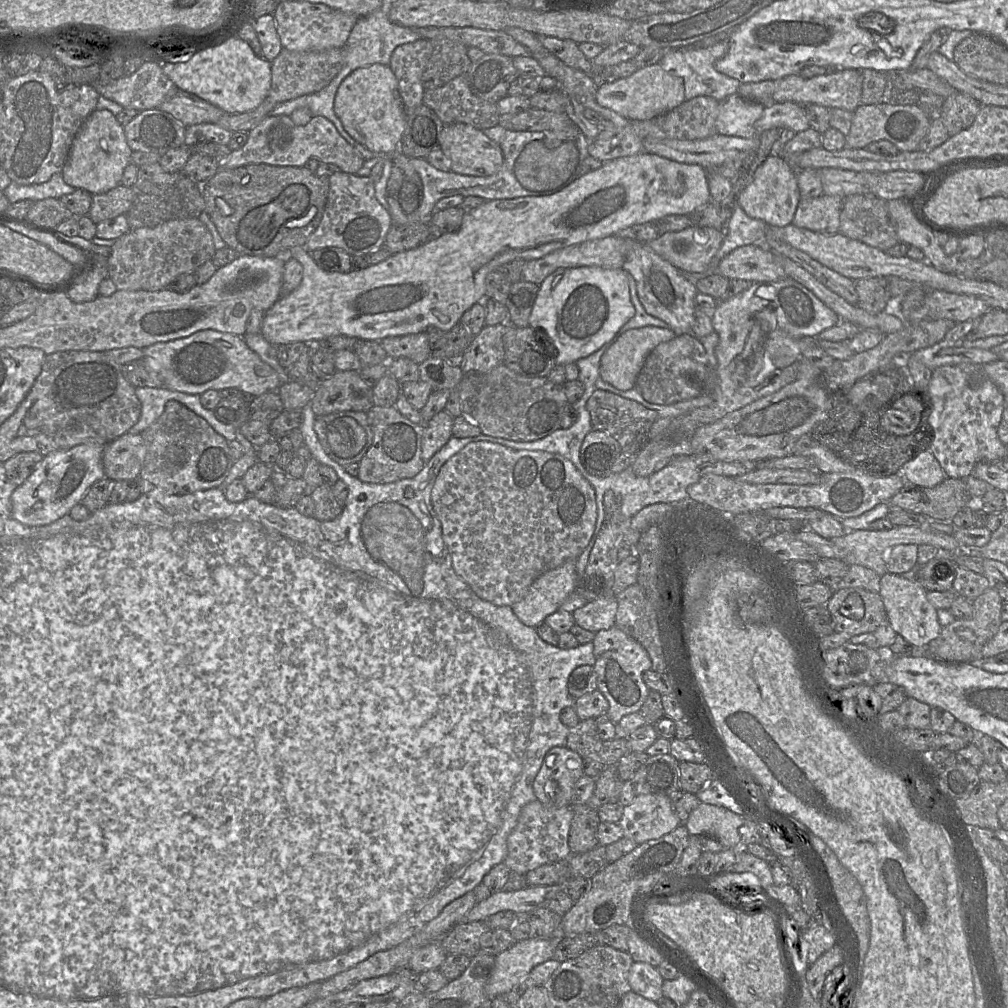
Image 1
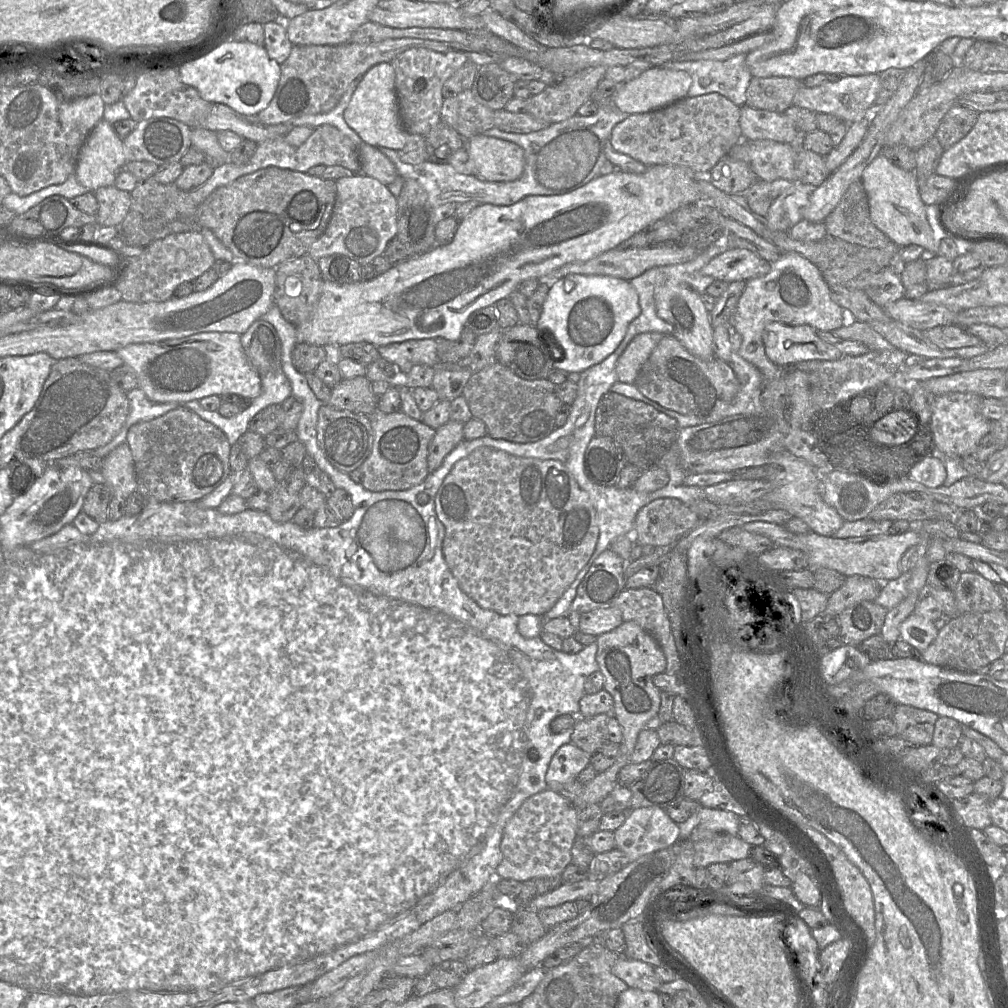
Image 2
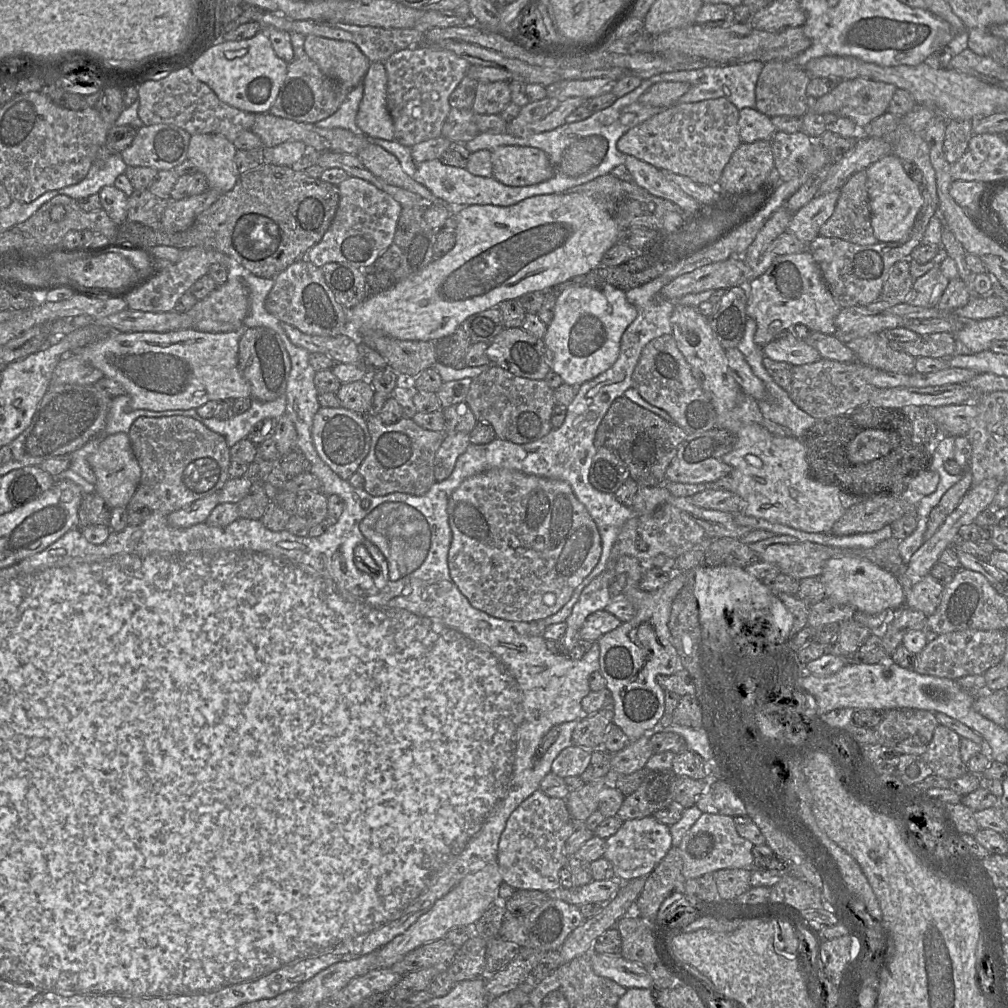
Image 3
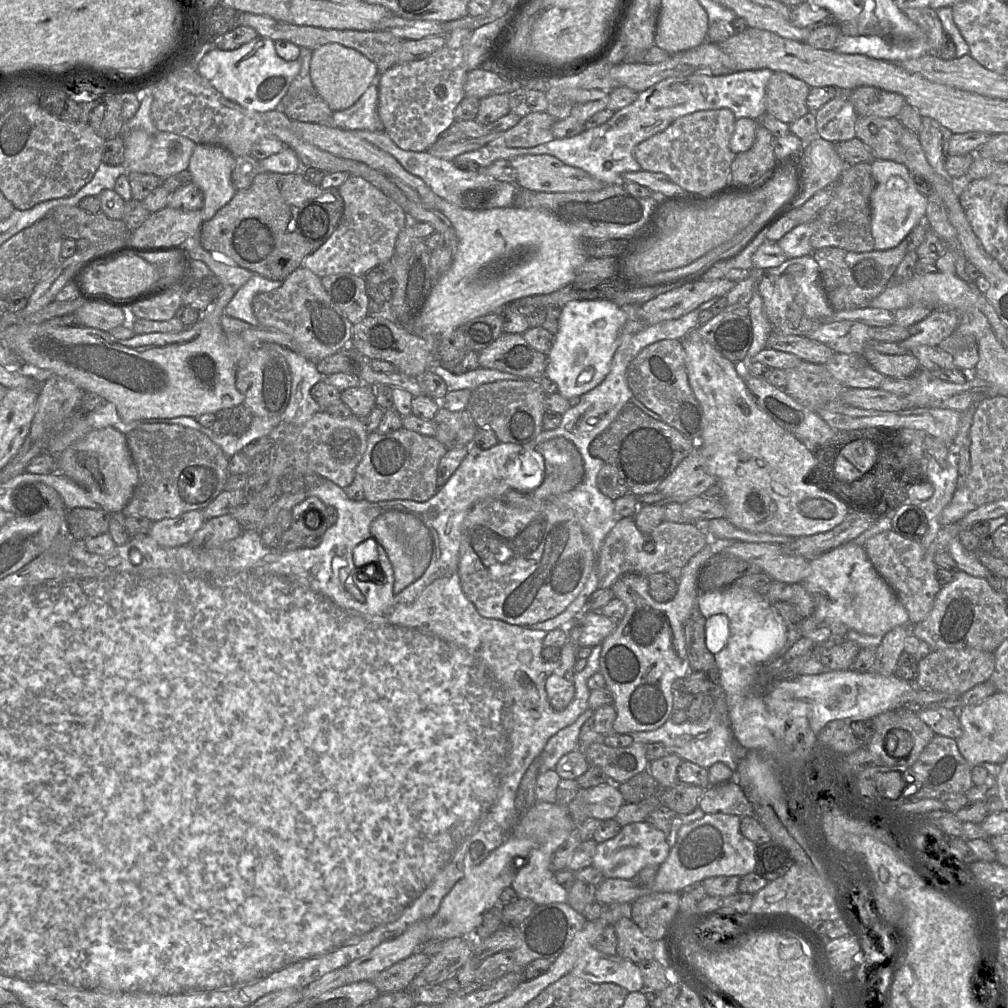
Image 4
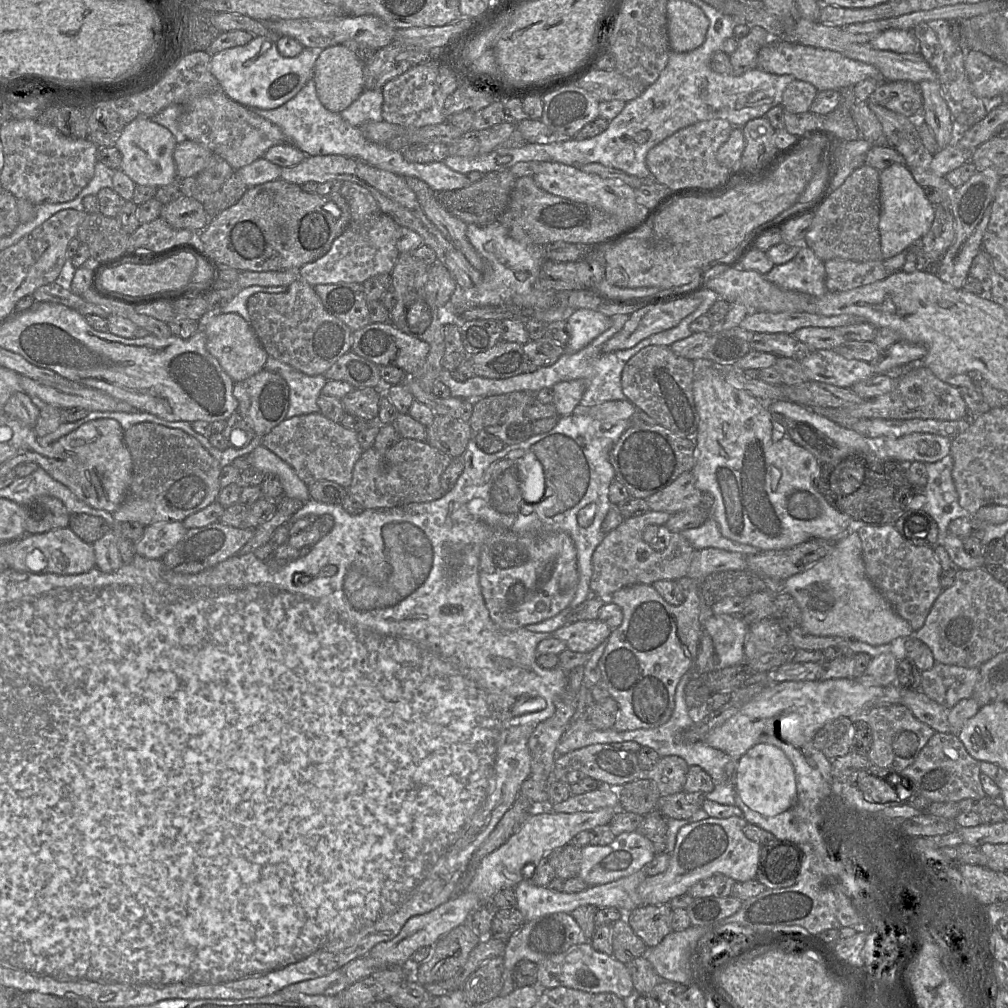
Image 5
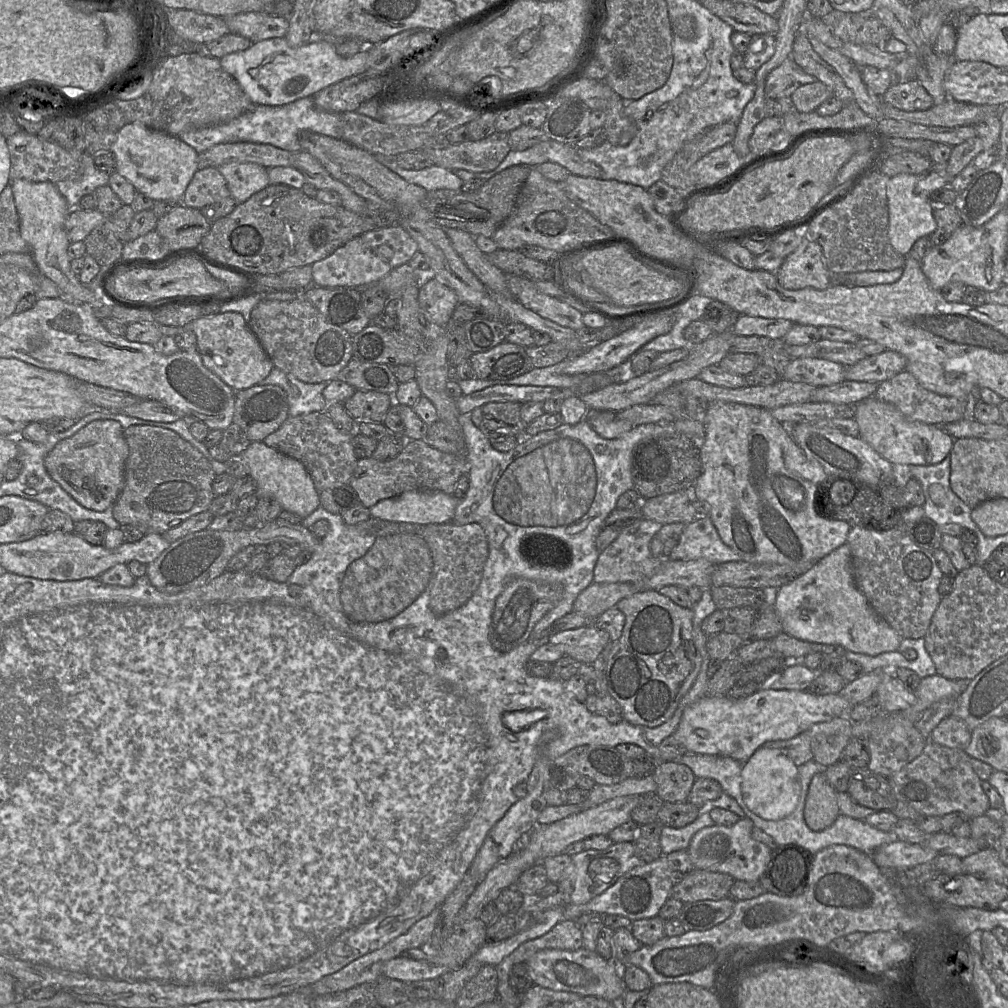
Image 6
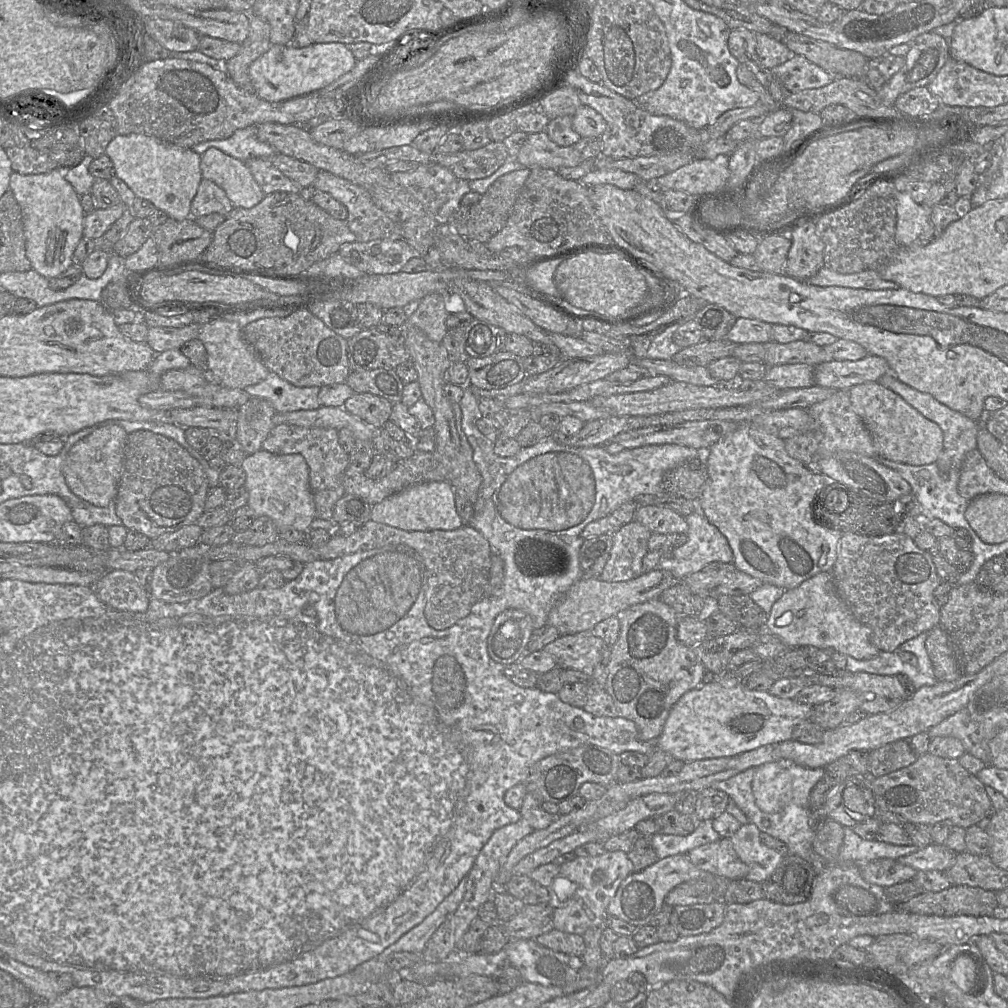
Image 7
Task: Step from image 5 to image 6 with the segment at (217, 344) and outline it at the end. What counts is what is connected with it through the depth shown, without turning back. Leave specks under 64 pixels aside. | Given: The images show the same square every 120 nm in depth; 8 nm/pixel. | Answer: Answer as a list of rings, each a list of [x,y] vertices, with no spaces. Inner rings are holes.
[[[238,312],[201,316],[182,326],[196,335],[197,351],[203,365],[235,391],[258,385],[274,367],[248,323]]]

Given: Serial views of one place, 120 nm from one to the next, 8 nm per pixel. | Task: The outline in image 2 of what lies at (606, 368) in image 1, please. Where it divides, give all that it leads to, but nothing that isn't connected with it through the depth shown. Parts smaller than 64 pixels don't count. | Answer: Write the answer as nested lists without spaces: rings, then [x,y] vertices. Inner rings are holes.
[[[658,332],[636,335],[617,360],[618,382],[634,384],[641,367],[664,336]]]

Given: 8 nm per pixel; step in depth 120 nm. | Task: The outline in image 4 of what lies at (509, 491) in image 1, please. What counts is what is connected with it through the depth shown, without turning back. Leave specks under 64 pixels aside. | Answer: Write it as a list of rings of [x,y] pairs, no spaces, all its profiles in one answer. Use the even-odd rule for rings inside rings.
[[[488,498],[467,513],[461,534],[461,587],[486,618],[527,626],[562,613],[584,588],[595,566],[591,542],[575,513],[549,502],[519,509]]]

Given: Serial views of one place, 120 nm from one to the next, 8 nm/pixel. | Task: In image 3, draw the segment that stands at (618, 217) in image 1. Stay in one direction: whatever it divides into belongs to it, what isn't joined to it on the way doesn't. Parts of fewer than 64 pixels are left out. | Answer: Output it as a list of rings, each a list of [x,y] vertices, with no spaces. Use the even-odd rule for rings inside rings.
[[[554,193],[548,195],[537,195],[520,201],[511,206],[496,205],[470,205],[466,207],[449,206],[451,214],[455,214],[457,226],[454,230],[456,235],[454,247],[440,258],[435,258],[420,272],[407,278],[396,281],[396,283],[387,290],[381,290],[377,294],[369,295],[359,305],[346,309],[346,318],[349,325],[349,333],[354,335],[354,331],[359,329],[378,329],[387,335],[399,339],[410,341],[436,341],[449,336],[462,324],[468,317],[485,311],[506,300],[519,300],[524,294],[535,291],[550,291],[557,285],[560,285],[574,277],[587,274],[592,269],[601,265],[605,253],[618,243],[619,236],[623,229],[618,225],[614,217],[609,213],[605,204],[592,196],[584,193]]]

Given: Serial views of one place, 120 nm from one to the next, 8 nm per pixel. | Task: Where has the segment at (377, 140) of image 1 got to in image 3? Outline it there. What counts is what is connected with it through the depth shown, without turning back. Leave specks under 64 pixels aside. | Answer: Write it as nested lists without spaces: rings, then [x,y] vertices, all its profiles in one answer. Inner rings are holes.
[[[371,63],[362,84],[363,98],[356,124],[367,137],[394,140],[394,125],[386,103],[387,73],[384,63]]]

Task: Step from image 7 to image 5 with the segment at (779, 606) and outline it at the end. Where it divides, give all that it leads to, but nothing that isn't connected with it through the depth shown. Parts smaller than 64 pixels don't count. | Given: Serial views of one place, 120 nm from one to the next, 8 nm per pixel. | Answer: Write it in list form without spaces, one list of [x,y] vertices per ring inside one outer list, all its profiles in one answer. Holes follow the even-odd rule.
[[[853,529],[836,541],[819,561],[785,580],[782,589],[797,602],[802,614],[800,626],[812,635],[840,636],[878,646],[914,633],[867,578],[862,542]]]

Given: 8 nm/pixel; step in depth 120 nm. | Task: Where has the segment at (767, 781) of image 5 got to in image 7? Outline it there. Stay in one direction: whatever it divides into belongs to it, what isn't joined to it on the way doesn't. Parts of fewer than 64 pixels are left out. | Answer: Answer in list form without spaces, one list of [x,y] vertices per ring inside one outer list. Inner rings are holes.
[[[767,762],[755,768],[752,792],[759,809],[772,814],[783,810],[792,798],[788,764]]]

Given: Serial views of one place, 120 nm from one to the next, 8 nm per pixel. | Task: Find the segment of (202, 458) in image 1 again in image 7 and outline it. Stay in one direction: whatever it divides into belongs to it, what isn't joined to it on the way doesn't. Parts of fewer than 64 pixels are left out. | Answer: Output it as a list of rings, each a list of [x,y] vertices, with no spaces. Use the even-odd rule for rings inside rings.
[[[136,430],[128,434],[123,474],[115,498],[116,514],[128,530],[142,533],[152,540],[195,523],[205,511],[208,488],[207,477],[199,462],[175,440],[150,430]]]

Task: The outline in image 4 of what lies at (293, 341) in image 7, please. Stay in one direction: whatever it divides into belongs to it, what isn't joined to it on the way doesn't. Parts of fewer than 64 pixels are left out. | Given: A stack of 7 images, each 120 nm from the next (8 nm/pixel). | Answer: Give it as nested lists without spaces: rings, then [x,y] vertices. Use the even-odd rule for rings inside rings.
[[[303,266],[293,271],[279,288],[257,294],[252,309],[262,327],[290,335],[296,343],[295,352],[315,363],[350,343],[353,324],[333,303],[321,278]]]

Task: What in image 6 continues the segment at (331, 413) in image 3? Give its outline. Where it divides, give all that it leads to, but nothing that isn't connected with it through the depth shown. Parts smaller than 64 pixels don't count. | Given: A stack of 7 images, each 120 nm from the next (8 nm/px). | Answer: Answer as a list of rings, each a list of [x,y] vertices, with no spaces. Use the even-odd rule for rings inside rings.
[[[315,411],[289,416],[276,431],[264,438],[263,443],[300,461],[320,493],[334,485],[349,484],[357,461],[352,436],[339,430],[325,411]]]

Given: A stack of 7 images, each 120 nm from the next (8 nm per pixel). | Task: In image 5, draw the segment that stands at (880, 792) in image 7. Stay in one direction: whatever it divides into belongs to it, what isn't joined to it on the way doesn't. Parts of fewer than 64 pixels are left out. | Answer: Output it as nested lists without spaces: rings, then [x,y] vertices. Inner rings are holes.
[[[935,732],[915,761],[899,774],[909,781],[913,791],[931,802],[960,802],[986,796],[980,782],[979,761],[969,755],[952,733]]]

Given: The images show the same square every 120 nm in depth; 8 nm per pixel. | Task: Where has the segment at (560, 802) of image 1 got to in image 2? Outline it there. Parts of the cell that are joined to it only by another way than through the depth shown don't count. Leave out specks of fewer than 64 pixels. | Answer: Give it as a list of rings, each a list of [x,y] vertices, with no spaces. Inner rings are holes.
[[[573,743],[561,746],[549,763],[545,776],[547,786],[576,780],[577,775],[590,764],[590,755]]]

